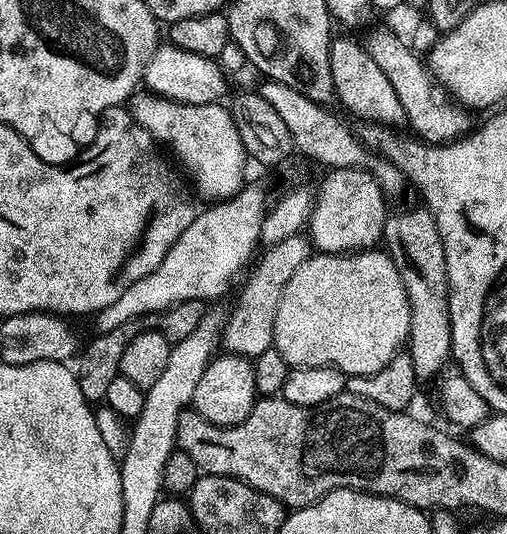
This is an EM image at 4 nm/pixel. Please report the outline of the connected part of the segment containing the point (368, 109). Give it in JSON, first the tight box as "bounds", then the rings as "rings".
{"bounds":[328,37,406,126],"rings":[[[333,37],[328,51],[330,72],[332,73],[332,88],[334,98],[337,98],[350,113],[364,122],[377,122],[380,126],[404,126],[406,119],[402,100],[398,100],[398,92],[386,80],[382,68],[378,68],[374,56],[360,43],[352,38]]]}

